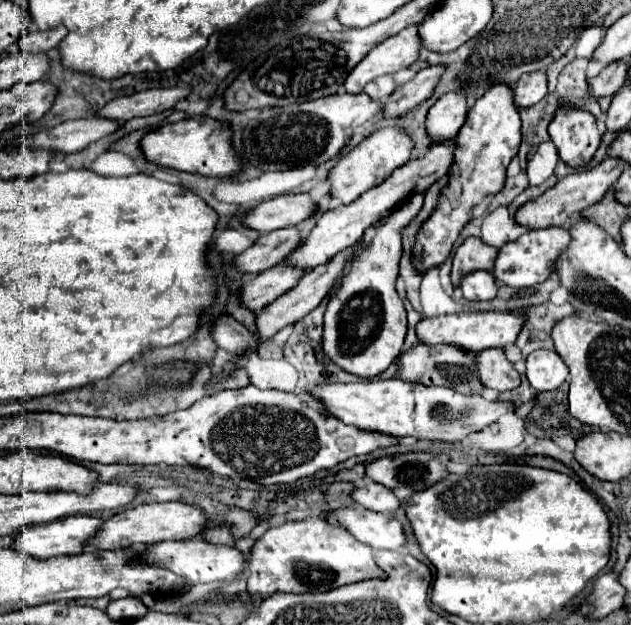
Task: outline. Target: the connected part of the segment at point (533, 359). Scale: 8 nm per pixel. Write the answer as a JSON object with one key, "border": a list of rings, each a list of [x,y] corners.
{"border":[[[538,349],[526,357],[526,377],[536,391],[552,391],[566,381],[568,367],[556,351]]]}

